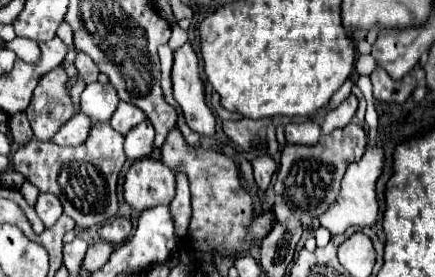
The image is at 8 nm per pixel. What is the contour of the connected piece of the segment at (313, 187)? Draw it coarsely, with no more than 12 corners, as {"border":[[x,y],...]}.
{"border":[[349,123],[329,143],[287,145],[275,193],[295,213],[321,215],[345,169],[365,153]]}

